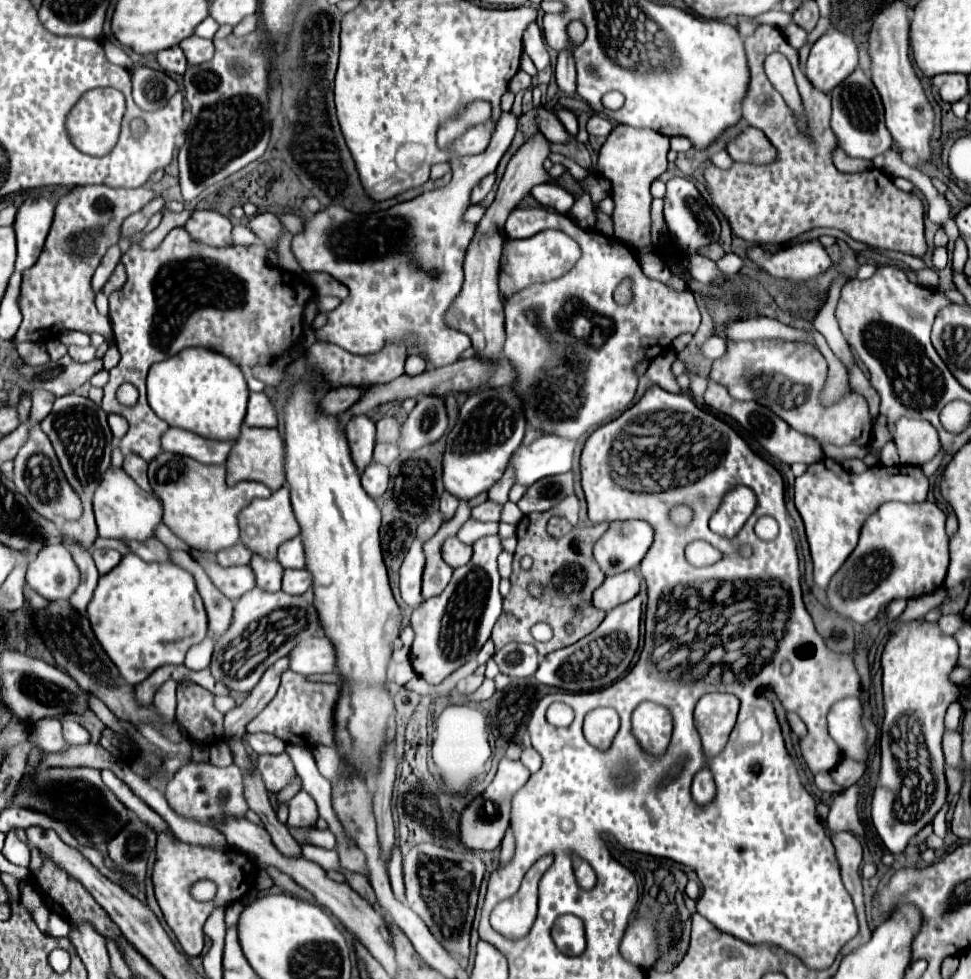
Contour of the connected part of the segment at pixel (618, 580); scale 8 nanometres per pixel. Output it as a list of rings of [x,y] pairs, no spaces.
[[[625,571],[613,577],[607,577],[603,585],[593,593],[593,607],[601,611],[611,611],[613,607],[629,601],[633,595],[639,593],[641,577],[637,571]]]

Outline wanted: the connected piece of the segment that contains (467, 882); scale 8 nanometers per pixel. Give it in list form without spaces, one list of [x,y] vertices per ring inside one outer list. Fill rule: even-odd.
[[[421,843],[415,845],[403,859],[405,873],[405,889],[407,889],[407,905],[425,921],[433,937],[449,953],[469,957],[469,931],[475,917],[477,893],[485,873],[485,865],[479,857],[455,853],[451,849]]]

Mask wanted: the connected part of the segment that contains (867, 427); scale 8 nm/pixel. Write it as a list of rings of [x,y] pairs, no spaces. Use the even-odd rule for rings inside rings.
[[[717,277],[709,283],[699,283],[693,279],[687,285],[687,289],[693,295],[701,293],[701,301],[715,323],[713,335],[725,339],[725,343],[727,343],[725,357],[719,357],[717,361],[713,361],[709,379],[727,387],[729,395],[737,401],[757,401],[759,405],[771,409],[775,415],[785,419],[793,429],[797,429],[803,435],[813,437],[821,445],[825,445],[825,443],[869,445],[873,421],[871,421],[871,415],[867,409],[867,401],[861,395],[851,391],[845,399],[841,399],[833,407],[823,407],[819,403],[819,391],[827,379],[827,361],[815,347],[797,343],[797,341],[783,341],[783,339],[731,341],[725,335],[725,329],[731,323],[735,323],[741,315],[741,303],[739,303],[741,297],[737,295],[735,301],[727,303],[727,301],[719,299],[717,295],[707,293],[711,287],[723,285],[723,281],[725,281],[723,277]],[[799,401],[803,401],[803,403],[799,405]]]

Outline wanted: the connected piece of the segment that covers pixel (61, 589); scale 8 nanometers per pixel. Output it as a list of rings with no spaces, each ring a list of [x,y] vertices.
[[[65,545],[43,547],[29,563],[27,585],[49,601],[69,599],[79,585],[79,569]]]

